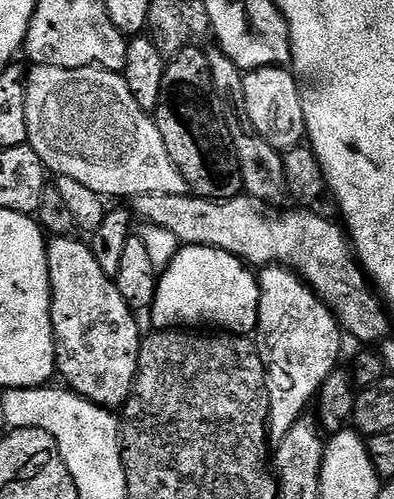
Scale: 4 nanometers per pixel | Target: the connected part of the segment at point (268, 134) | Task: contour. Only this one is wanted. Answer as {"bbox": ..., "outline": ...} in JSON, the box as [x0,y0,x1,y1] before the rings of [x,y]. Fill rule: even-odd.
{"bbox":[243,66,307,152],"outline":[[[266,66],[260,70],[248,70],[243,77],[243,106],[256,135],[264,138],[274,150],[288,152],[307,133],[305,108],[301,104],[299,80],[290,69],[282,66]]]}

